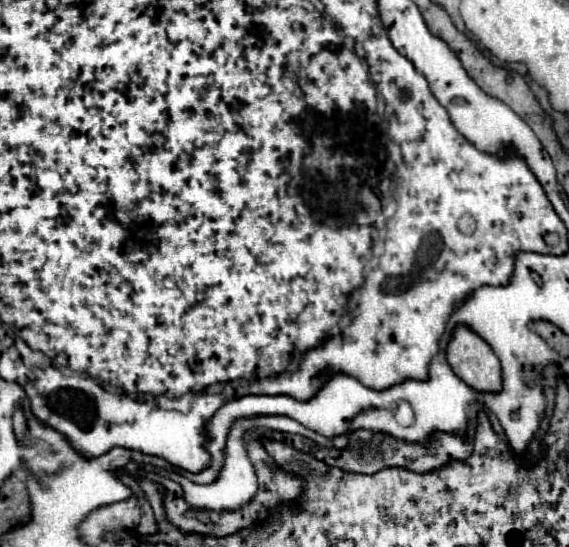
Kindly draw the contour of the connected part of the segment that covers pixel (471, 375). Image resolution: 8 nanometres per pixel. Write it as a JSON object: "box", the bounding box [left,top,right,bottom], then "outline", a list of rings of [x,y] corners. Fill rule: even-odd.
{"box":[446,325,500,391],"outline":[[[456,325],[446,347],[454,373],[476,391],[500,391],[500,361],[490,345],[466,325]]]}

